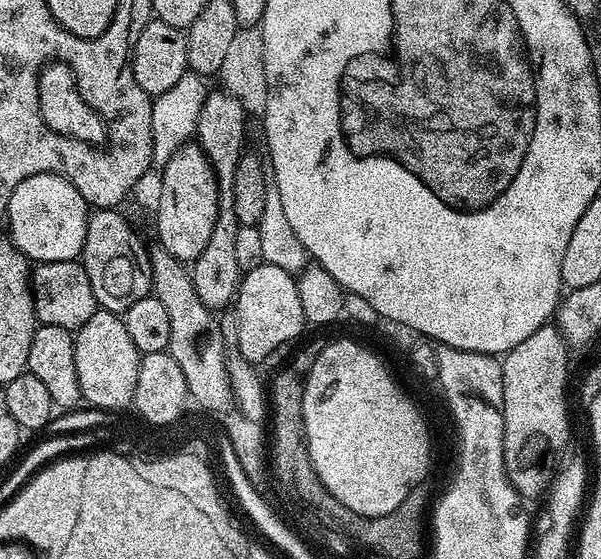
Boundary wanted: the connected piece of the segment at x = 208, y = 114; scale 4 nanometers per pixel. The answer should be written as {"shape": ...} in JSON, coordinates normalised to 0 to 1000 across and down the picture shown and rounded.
{"shape":[[[351,161],[343,172],[339,191],[333,195],[326,236],[326,254],[346,281],[363,326],[363,386],[353,424],[346,424],[346,438],[339,438],[339,453],[333,453],[333,460],[319,467],[316,499],[323,504],[333,538],[339,538],[339,546],[358,560],[381,551],[391,540],[396,510],[406,490],[393,467],[393,417],[399,401],[386,360],[386,324],[393,324],[393,295],[406,275],[408,263],[403,261],[409,256],[408,195],[404,181],[381,163]]]}

